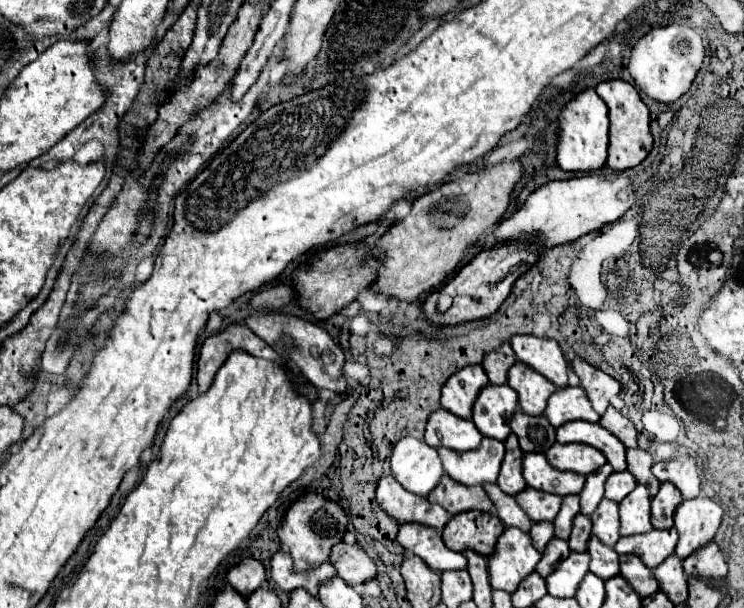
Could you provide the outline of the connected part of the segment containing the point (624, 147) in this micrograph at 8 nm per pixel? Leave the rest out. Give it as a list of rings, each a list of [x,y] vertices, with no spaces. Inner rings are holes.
[[[603,81],[595,87],[597,95],[605,101],[609,109],[609,157],[605,167],[613,171],[625,171],[631,167],[637,167],[651,151],[653,137],[649,131],[649,109],[641,101],[637,89],[631,83],[625,81]]]

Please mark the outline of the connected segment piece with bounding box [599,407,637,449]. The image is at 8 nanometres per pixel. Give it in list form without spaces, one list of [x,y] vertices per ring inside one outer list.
[[[609,407],[609,409],[601,415],[599,425],[601,425],[603,429],[607,429],[609,433],[613,433],[627,449],[629,449],[629,447],[637,447],[637,429],[633,427],[633,423],[631,423],[625,415],[621,415],[619,411],[615,411],[613,407]]]

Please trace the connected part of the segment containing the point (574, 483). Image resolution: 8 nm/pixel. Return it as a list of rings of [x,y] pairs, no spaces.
[[[527,453],[523,459],[523,477],[529,487],[541,489],[547,493],[557,493],[561,497],[581,491],[585,477],[577,473],[563,473],[551,467],[543,453]]]

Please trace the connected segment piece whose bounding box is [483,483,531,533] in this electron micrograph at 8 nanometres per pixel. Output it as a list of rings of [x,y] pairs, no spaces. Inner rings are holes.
[[[489,483],[483,487],[489,495],[489,499],[493,501],[493,507],[497,511],[497,517],[501,519],[501,523],[505,527],[519,527],[521,531],[529,531],[531,529],[531,519],[527,517],[527,513],[517,505],[515,497],[503,493],[497,485]]]

